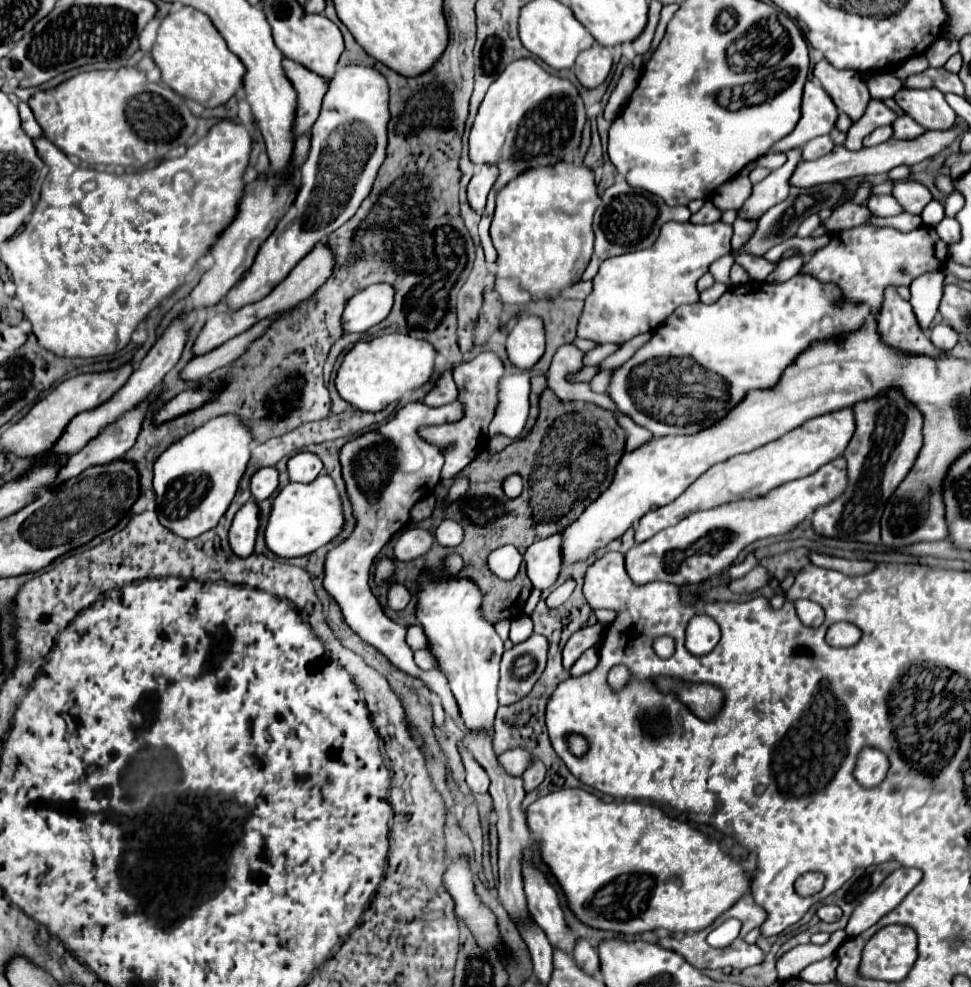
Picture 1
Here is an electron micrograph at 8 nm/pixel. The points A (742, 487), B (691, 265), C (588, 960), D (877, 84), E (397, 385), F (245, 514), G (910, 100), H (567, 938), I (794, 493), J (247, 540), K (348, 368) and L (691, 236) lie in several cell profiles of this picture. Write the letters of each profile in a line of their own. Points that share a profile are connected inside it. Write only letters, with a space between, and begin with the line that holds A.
A
B L
C
D
E K
F J
G
H
I

